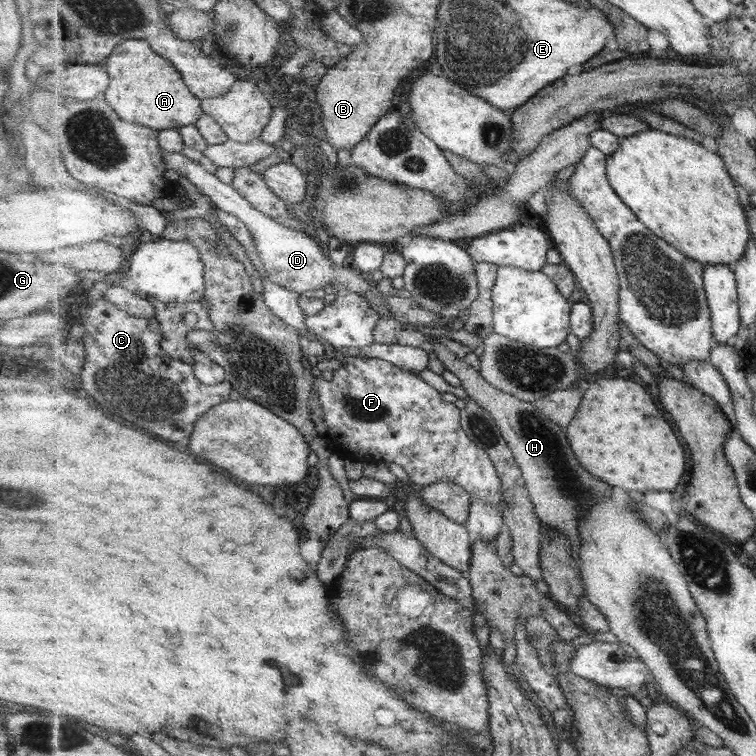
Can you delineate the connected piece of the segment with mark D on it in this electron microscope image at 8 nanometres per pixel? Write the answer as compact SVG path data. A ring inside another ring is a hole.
M165 149L162 150L162 154L164 154L164 161L167 162L169 170L179 172L181 177L188 179L211 198L216 207L237 217L244 223L252 234L254 246L259 252L259 260L265 264L267 276L273 280L273 283L301 296L308 290L310 292L323 290L325 286L331 289L331 284L335 282L341 284L347 290L355 292L355 294L377 296L385 304L388 304L386 296L376 290L376 286L370 281L369 276L363 274L351 264L343 263L340 267L335 267L333 260L329 260L327 252L323 252L322 246L317 244L316 240L308 234L289 229L277 223L275 219L271 219L271 216L257 211L231 183L221 182L214 172L205 170L197 161L185 157L185 154L181 154L181 152L172 153Z

